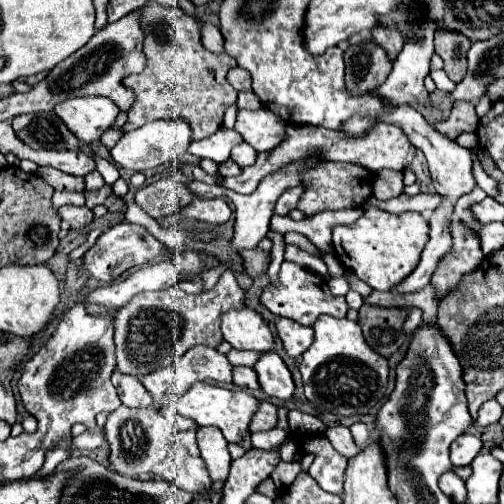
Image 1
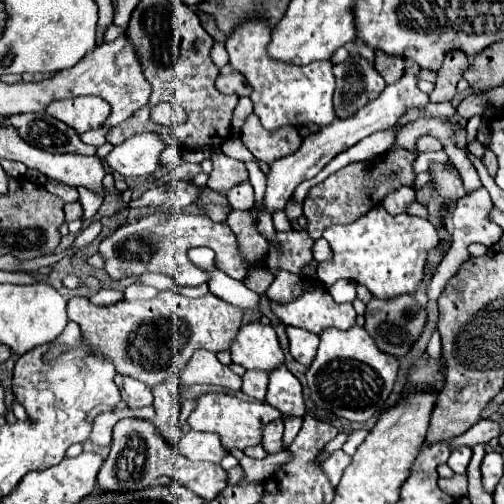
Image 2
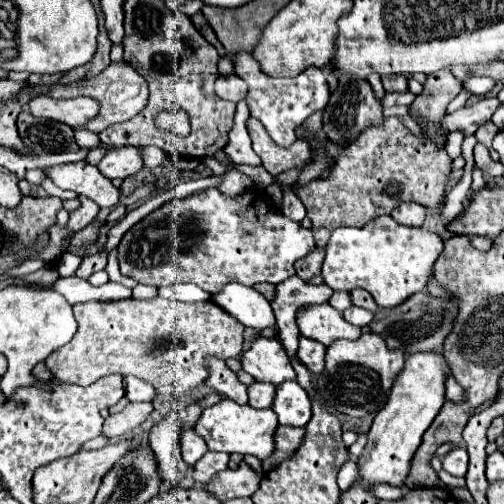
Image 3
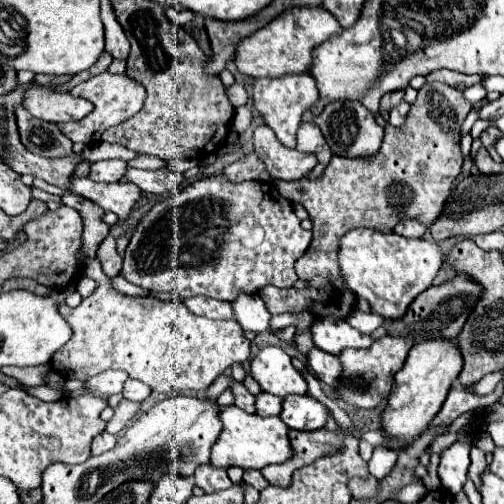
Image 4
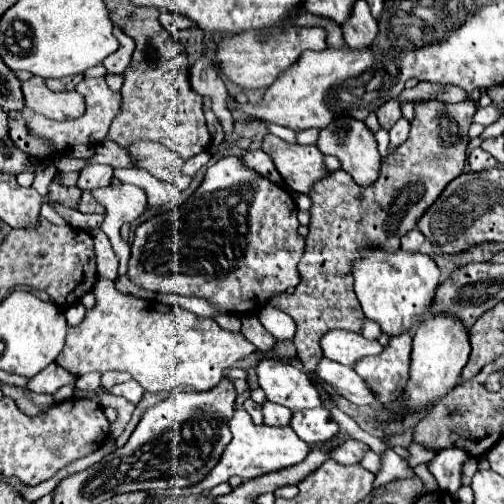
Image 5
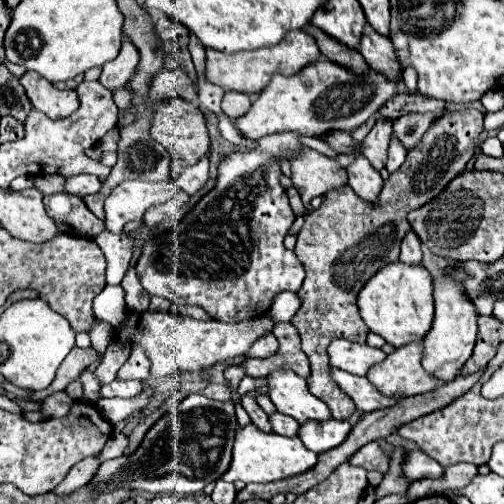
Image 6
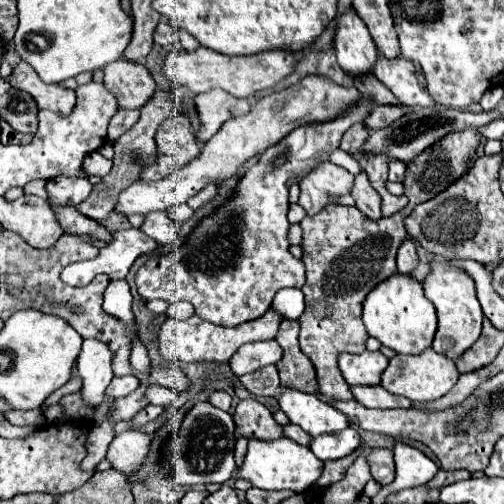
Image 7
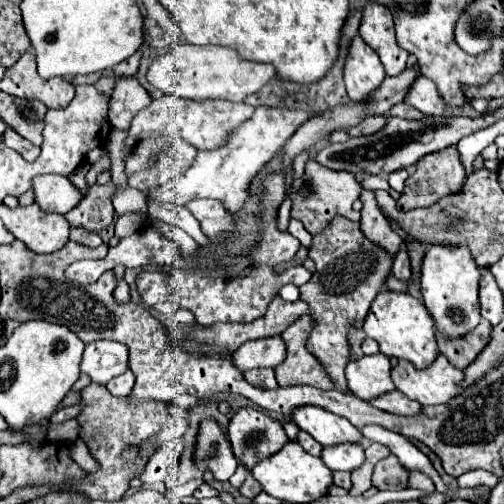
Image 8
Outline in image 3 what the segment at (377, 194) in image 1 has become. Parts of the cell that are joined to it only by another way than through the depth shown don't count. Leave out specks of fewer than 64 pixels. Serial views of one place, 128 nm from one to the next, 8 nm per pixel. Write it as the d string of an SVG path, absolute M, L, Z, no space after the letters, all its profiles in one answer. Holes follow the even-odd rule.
M402 204L390 216L398 224L404 224L404 226L422 226L424 224L424 218L426 218L426 210L420 204Z

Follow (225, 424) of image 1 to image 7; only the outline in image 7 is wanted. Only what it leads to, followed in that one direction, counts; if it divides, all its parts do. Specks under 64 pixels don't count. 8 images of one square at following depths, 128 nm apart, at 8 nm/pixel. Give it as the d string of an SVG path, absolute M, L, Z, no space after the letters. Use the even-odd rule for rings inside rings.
M282 436L280 440L272 440L272 442L250 440L244 466L238 470L238 474L262 490L292 490L296 494L302 494L316 484L322 470L324 470L324 462L318 460L310 448L300 446L294 440Z

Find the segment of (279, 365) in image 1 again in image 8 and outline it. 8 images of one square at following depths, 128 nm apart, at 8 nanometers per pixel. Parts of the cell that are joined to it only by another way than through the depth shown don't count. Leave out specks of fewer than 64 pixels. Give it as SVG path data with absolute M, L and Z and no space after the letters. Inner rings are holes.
M338 444L336 448L324 448L322 460L334 472L354 472L364 464L364 448L360 444Z

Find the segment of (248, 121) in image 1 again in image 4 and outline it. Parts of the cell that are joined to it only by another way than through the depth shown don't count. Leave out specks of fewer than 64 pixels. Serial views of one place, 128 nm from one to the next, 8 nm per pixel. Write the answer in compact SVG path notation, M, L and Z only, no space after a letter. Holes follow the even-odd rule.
M266 124L258 126L254 132L254 150L268 166L270 176L276 180L300 180L318 164L314 154L286 148Z

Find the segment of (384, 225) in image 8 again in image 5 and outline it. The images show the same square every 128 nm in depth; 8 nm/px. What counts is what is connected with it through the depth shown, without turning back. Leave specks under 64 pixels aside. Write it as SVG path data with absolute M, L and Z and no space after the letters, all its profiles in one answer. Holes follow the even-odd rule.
M338 116L328 128L320 130L318 144L322 154L332 154L342 162L342 170L348 172L356 184L360 186L370 186L378 180L380 176L380 154L378 154L378 144L374 134L366 128L364 122L352 120L352 116Z

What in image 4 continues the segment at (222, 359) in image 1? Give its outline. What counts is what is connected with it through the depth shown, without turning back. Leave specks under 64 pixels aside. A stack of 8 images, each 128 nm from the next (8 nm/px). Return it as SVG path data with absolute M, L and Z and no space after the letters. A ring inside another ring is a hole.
M232 382L230 384L230 388L234 390L234 398L236 398L236 406L238 408L242 408L242 410L246 410L248 414L254 414L256 412L256 408L254 408L254 402L256 402L256 398L244 388L244 384L238 384L238 382Z

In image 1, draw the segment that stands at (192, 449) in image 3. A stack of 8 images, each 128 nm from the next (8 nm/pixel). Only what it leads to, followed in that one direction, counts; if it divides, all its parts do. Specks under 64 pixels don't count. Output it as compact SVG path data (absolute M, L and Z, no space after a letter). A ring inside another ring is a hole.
M198 428L196 432L196 444L200 450L200 456L208 464L208 470L212 472L212 480L226 480L228 468L230 468L230 454L228 454L228 442L224 440L222 432L218 428Z

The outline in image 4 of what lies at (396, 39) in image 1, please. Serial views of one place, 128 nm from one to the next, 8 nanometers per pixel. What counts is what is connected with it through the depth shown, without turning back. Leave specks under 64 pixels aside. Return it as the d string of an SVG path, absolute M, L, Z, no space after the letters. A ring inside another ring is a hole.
M390 92L388 96L382 98L380 102L380 112L390 112L392 108L396 108L404 98L404 92Z

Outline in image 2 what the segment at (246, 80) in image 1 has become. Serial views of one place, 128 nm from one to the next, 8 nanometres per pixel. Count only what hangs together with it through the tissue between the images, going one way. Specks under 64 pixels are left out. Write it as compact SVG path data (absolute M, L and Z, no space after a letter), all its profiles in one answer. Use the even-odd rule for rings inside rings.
M224 66L220 70L220 76L216 78L216 88L220 88L222 94L236 94L236 96L250 96L252 92L252 86L232 66Z

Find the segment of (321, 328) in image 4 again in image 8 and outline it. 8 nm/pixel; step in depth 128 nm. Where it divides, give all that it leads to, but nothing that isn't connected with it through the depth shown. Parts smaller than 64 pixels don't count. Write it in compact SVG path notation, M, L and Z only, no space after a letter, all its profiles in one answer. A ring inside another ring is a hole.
M384 354L364 356L356 362L348 362L346 366L346 382L348 388L362 400L374 400L386 392L396 390L390 378L392 364Z

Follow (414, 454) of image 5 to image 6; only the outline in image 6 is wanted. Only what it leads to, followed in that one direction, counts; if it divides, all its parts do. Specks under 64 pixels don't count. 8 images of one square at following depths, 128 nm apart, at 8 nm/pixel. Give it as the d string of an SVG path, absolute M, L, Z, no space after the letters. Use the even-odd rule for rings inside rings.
M396 448L394 454L392 454L392 462L390 462L390 474L384 476L382 484L376 488L376 501L388 494L400 494L400 492L406 492L408 490L408 482L406 478L402 476L402 460L404 460L404 450L402 448Z

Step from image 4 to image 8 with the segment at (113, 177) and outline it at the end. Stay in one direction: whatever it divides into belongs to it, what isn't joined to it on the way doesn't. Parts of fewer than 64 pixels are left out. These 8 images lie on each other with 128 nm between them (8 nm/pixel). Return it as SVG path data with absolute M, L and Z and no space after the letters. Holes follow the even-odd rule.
M42 174L32 180L32 190L36 204L44 212L54 212L54 214L66 214L70 212L80 200L80 190L62 176L56 174Z

